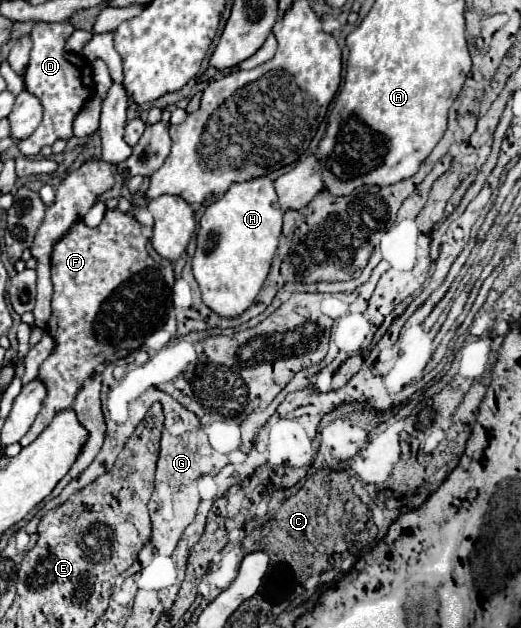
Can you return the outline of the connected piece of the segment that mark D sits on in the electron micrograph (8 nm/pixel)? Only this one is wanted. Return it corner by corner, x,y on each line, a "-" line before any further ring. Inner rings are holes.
70,21
62,23
36,23
30,31
32,39
32,51
30,51
30,65
24,74
24,85
28,93
40,99
44,117
42,123
36,127
36,131
18,143
20,155
32,157
36,155
44,145
52,145
58,139
70,139
72,137
72,123
84,103
94,95
94,81
92,81
92,67
90,61
84,55
68,53
64,49
64,43
72,35
74,25
-
66,83
66,93
64,93

